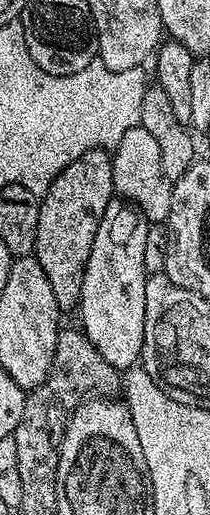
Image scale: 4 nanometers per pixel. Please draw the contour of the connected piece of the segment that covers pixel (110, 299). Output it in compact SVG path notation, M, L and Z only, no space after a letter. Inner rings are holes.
M112 199L109 207L105 207L105 215L101 215L101 223L97 227L97 235L93 235L93 251L89 251L89 263L85 267L85 283L81 287L81 299L77 310L78 316L83 316L82 332L93 343L93 347L97 347L97 351L101 355L101 359L105 359L105 363L111 365L112 370L126 371L136 364L143 356L143 336L145 335L145 283L148 279L148 273L145 271L145 231L148 222L143 214L135 207L123 199Z

